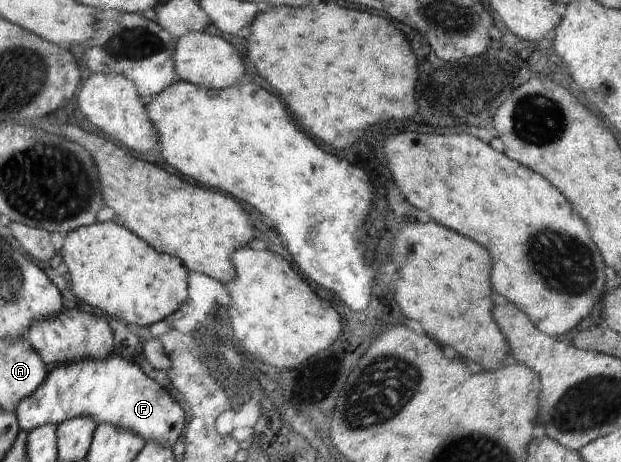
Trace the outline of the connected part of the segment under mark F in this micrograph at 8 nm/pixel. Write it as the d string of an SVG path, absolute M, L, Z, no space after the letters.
M111 353L105 359L87 359L71 361L57 365L53 369L47 370L49 375L46 377L42 387L27 397L16 409L18 414L21 431L33 432L35 428L42 425L59 425L73 417L93 417L97 424L107 423L107 425L117 425L123 429L131 429L133 433L141 433L146 441L155 441L159 445L174 445L174 443L184 433L187 418L185 411L176 399L166 389L161 387L158 382L151 381L137 364L127 361L118 353Z

